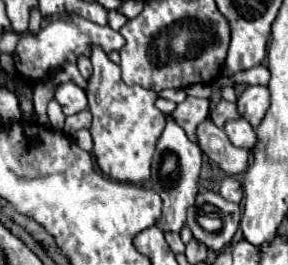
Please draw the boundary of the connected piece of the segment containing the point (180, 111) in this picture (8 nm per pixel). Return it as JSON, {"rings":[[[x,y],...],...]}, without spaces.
{"rings":[[[189,96],[173,110],[173,120],[185,130],[189,140],[195,140],[195,128],[209,116],[209,100]]]}

